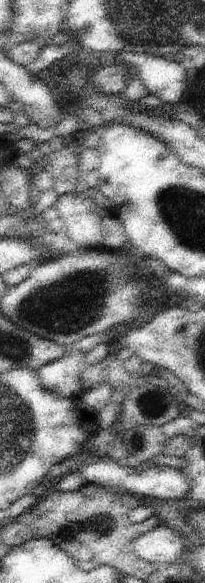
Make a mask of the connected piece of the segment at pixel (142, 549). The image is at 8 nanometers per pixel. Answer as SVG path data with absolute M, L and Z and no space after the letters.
M162 523L154 530L143 534L133 542L138 558L151 565L171 564L186 550L188 540L175 530Z

